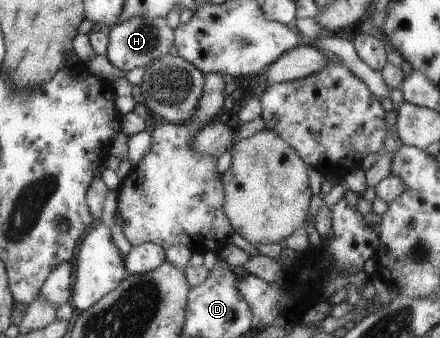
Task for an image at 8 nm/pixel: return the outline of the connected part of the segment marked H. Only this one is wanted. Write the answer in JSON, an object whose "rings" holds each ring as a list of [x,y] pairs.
{"rings":[[[132,16],[132,18],[115,25],[110,32],[107,32],[107,36],[109,44],[106,58],[113,67],[128,72],[136,67],[145,67],[166,56],[175,46],[176,32],[170,28],[166,17],[140,18],[140,16]]]}

